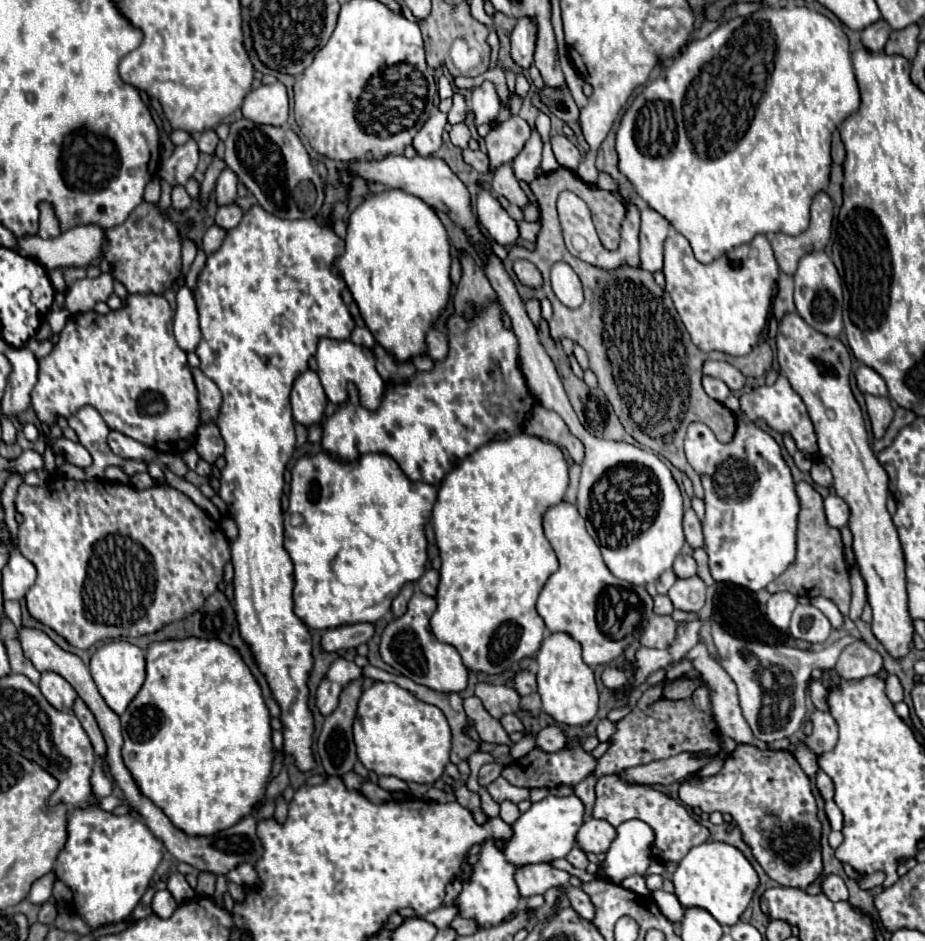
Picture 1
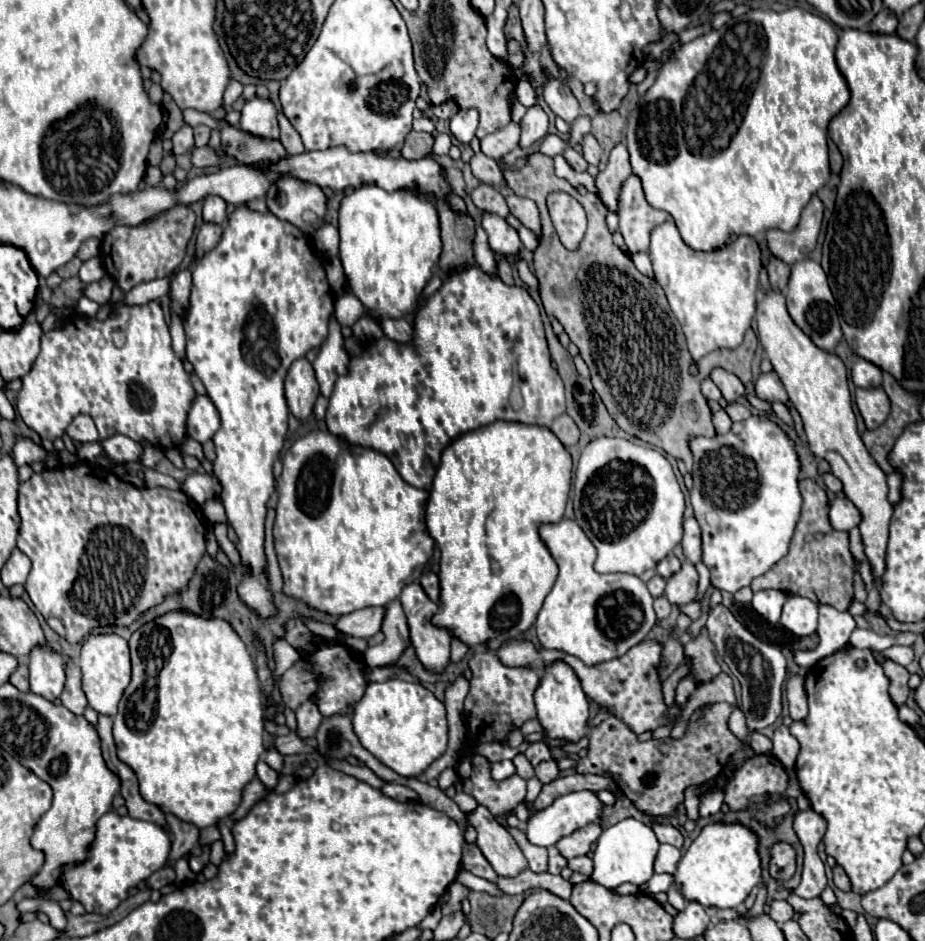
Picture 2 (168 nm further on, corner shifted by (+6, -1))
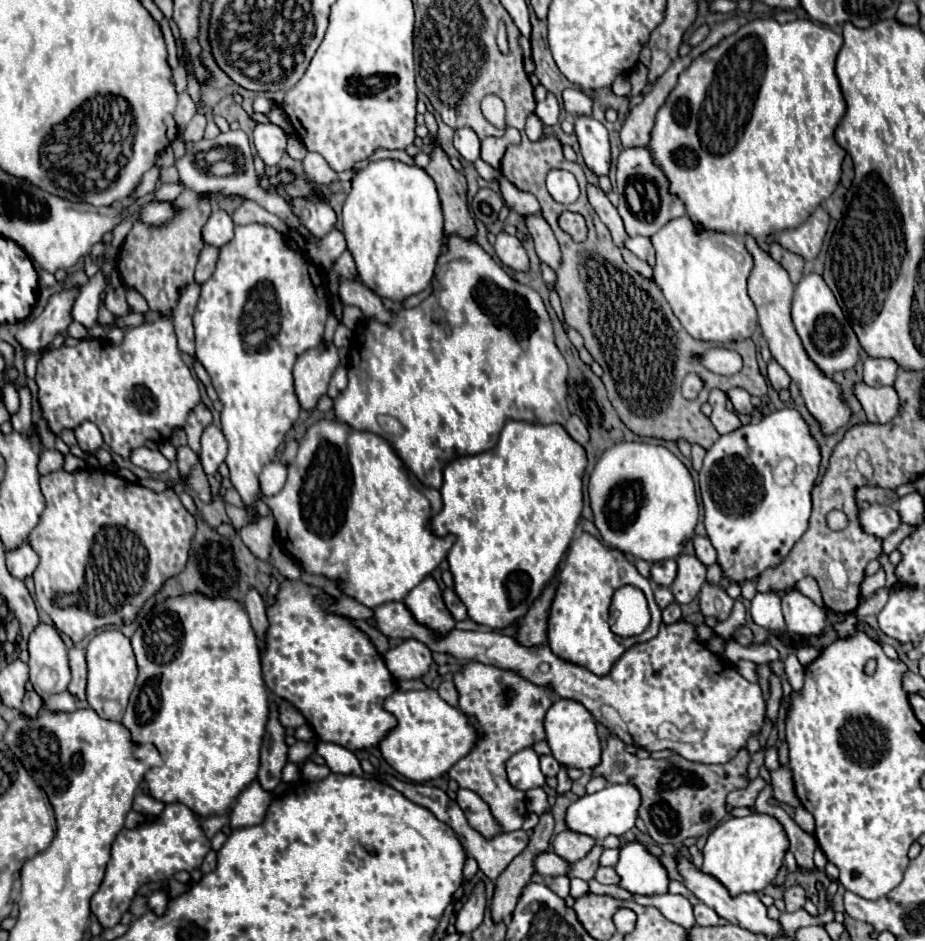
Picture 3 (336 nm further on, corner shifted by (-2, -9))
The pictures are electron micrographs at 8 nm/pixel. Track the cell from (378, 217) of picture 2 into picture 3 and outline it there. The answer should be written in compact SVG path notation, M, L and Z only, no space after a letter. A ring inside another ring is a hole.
M399 160L369 162L351 180L351 192L343 204L343 234L347 250L355 258L359 280L377 296L401 304L405 298L423 292L431 286L443 246L443 212L433 180L423 168L409 166Z

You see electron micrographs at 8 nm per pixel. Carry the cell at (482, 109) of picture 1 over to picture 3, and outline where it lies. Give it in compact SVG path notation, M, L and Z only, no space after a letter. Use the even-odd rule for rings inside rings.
M459 128L455 132L455 148L459 150L459 154L469 160L469 162L475 162L479 158L479 136L471 130L471 128Z

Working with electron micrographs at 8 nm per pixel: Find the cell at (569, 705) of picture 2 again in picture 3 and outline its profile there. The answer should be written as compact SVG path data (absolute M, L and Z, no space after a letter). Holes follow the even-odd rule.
M559 698L551 704L551 708L545 714L545 732L547 732L547 742L557 758L557 762L573 768L593 768L601 760L601 742L597 736L597 726L595 718L591 712L577 700L569 698Z

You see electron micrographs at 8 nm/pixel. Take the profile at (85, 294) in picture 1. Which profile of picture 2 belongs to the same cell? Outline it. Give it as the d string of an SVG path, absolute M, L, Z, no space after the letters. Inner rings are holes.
M103 276L99 282L93 282L85 288L85 296L95 300L97 304L107 304L111 298L111 290L113 290L111 276Z

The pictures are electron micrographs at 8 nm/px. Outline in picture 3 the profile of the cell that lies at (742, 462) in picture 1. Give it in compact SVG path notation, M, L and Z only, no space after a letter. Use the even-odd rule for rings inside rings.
M783 408L783 410L771 412L771 414L767 414L759 424L741 426L741 428L725 434L725 436L721 436L721 438L707 450L707 456L705 456L705 460L703 460L703 468L701 468L701 472L699 472L699 490L701 490L703 510L705 510L707 536L709 536L709 540L713 542L713 546L715 546L715 550L717 550L717 564L721 566L723 578L727 578L731 584L743 586L745 582L757 580L767 568L779 566L779 564L789 556L789 552L793 550L791 546L795 546L795 544L799 542L799 538L801 538L801 536L805 534L805 530L807 530L807 522L809 522L809 516L811 516L811 488L813 488L815 478L817 478L817 474L819 474L819 460L821 460L819 446L817 446L817 442L811 438L809 428L807 428L807 424L803 422L803 418L799 416L799 412L793 410L793 408Z

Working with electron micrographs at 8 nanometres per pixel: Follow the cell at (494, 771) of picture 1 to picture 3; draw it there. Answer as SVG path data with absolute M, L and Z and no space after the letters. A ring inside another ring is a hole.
M523 748L509 758L507 776L511 786L517 790L537 788L537 784L545 786L545 776L539 770L539 756L533 748Z

